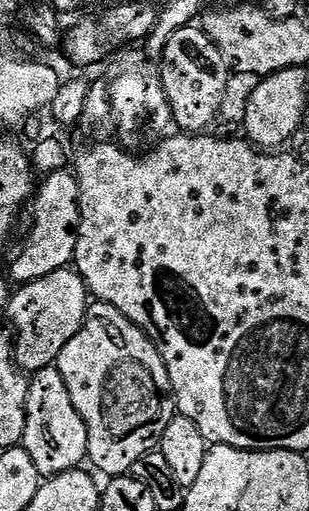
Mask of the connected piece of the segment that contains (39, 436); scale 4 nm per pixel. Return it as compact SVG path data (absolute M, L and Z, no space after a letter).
M56 365L36 371L30 377L27 392L27 432L23 432L25 451L35 460L35 468L43 476L62 474L68 470L78 469L86 461L87 424L83 416L71 404L71 392L67 392L67 384L57 371Z

